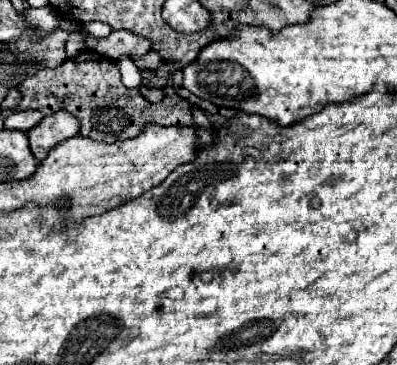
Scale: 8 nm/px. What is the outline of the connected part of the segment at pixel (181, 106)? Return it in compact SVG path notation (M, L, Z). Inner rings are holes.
M79 53L75 59L67 59L63 65L59 65L55 69L43 69L37 75L25 79L17 87L23 97L23 101L17 105L17 109L39 109L45 115L51 115L63 107L79 119L79 125L81 125L79 135L89 137L93 141L113 143L119 139L133 139L147 125L165 125L165 127L185 125L185 127L195 129L199 147L213 143L211 131L201 129L195 123L195 119L191 115L193 105L187 99L179 97L171 85L165 87L167 97L161 103L153 105L141 97L139 89L127 89L121 83L121 73L113 61L103 59L99 55L95 55L95 57L97 57L97 61L85 61L85 53ZM107 105L113 105L113 107L107 107Z

